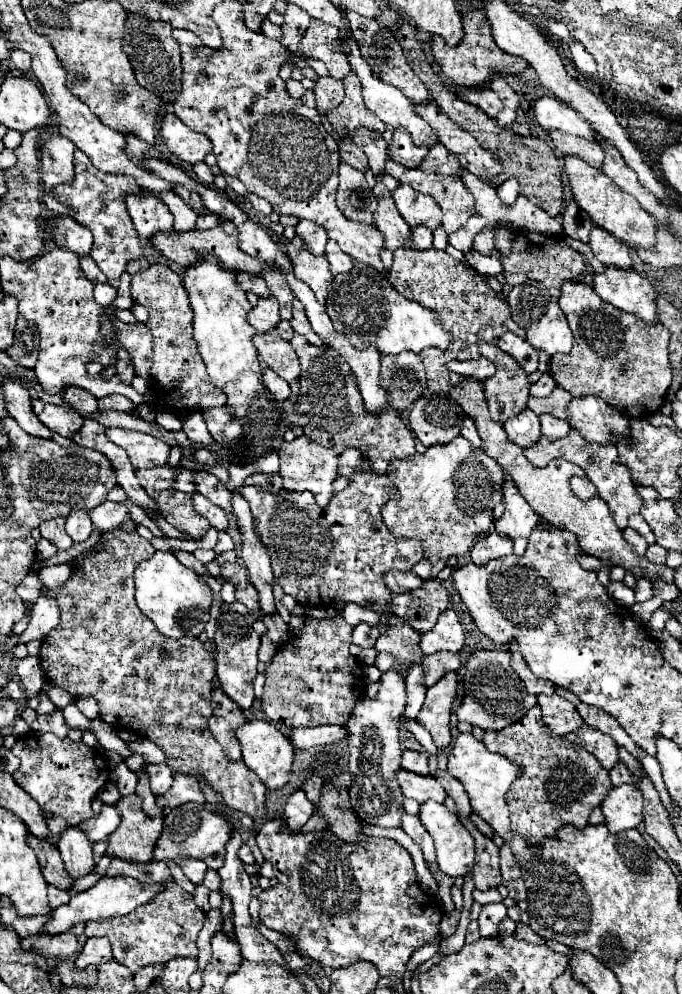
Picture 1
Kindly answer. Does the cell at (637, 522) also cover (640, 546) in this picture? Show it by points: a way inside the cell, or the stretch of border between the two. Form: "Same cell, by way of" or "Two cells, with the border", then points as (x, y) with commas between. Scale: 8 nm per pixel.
Two cells, with the border (628, 527), (636, 530), (636, 532), (642, 535), (646, 539), (646, 542), (648, 542), (648, 544), (650, 545)

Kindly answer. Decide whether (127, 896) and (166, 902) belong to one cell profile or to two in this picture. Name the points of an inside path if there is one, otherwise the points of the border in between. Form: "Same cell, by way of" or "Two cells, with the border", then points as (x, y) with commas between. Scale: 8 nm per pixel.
Two cells, with the border (84, 923), (88, 920), (128, 915), (130, 912), (135, 911), (138, 906), (147, 904), (154, 896), (159, 895), (163, 891), (163, 884)

